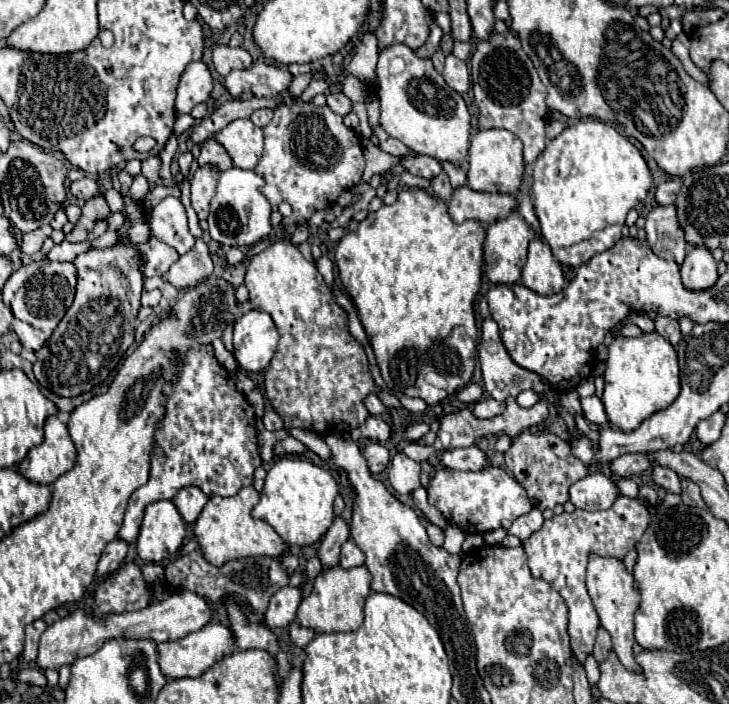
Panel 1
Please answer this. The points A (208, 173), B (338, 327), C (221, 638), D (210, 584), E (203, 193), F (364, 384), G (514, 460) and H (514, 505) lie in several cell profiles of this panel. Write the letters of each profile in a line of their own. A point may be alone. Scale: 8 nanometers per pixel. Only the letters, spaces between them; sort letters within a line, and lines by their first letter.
A E
B F
C
D
G
H

